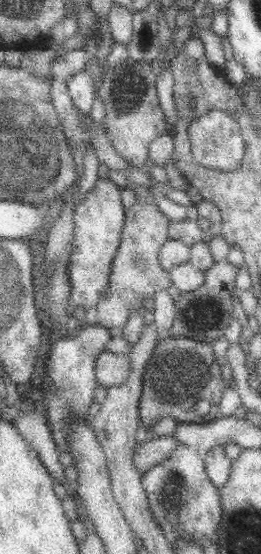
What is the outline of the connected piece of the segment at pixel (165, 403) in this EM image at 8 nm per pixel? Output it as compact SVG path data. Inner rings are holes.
M171 337L158 343L145 364L142 373L143 389L139 399L139 419L148 428L157 425L163 417L174 416L182 423L205 424L219 418L219 405L227 383L215 359L211 343ZM199 401L209 401L211 409L206 415L197 411Z

